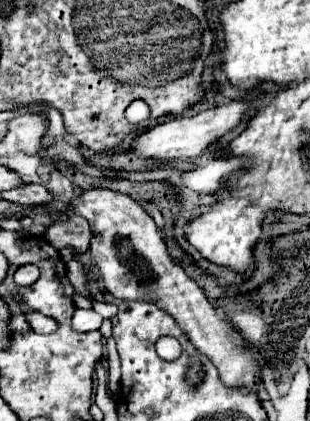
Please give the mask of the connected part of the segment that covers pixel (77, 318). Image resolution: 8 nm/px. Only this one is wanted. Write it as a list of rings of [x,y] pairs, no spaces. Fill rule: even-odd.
[[[76,309],[72,317],[74,331],[98,331],[102,325],[102,317],[92,309]]]

